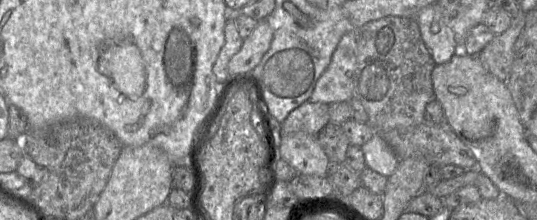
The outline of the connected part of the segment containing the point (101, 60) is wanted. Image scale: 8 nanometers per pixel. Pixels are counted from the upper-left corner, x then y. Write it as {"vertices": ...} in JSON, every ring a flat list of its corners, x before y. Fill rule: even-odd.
{"vertices":[[132,41,114,42,98,57,98,70,109,77,115,88,130,99,139,98,146,87,146,71,138,46]]}

